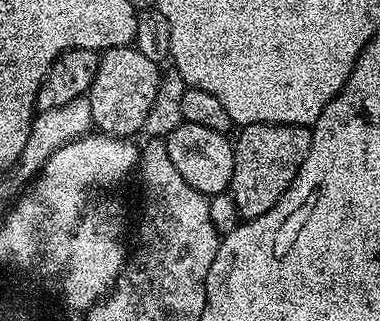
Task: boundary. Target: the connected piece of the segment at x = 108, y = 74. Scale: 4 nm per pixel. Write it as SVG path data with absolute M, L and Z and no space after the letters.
M136 46L109 47L100 52L99 69L87 96L91 105L93 126L102 135L133 137L136 131L145 131L147 113L155 105L161 84L162 68L155 61L143 57Z

